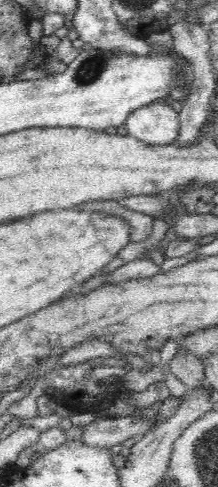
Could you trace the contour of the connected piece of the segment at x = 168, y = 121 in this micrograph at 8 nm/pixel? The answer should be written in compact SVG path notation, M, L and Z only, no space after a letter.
M159 99L157 101L150 102L148 105L138 108L133 111L125 121L123 125L127 131L126 134L135 137L143 142L149 144L160 144L160 145L171 145L172 142L177 138L179 134L180 120L178 119L178 113L171 107L170 101Z

